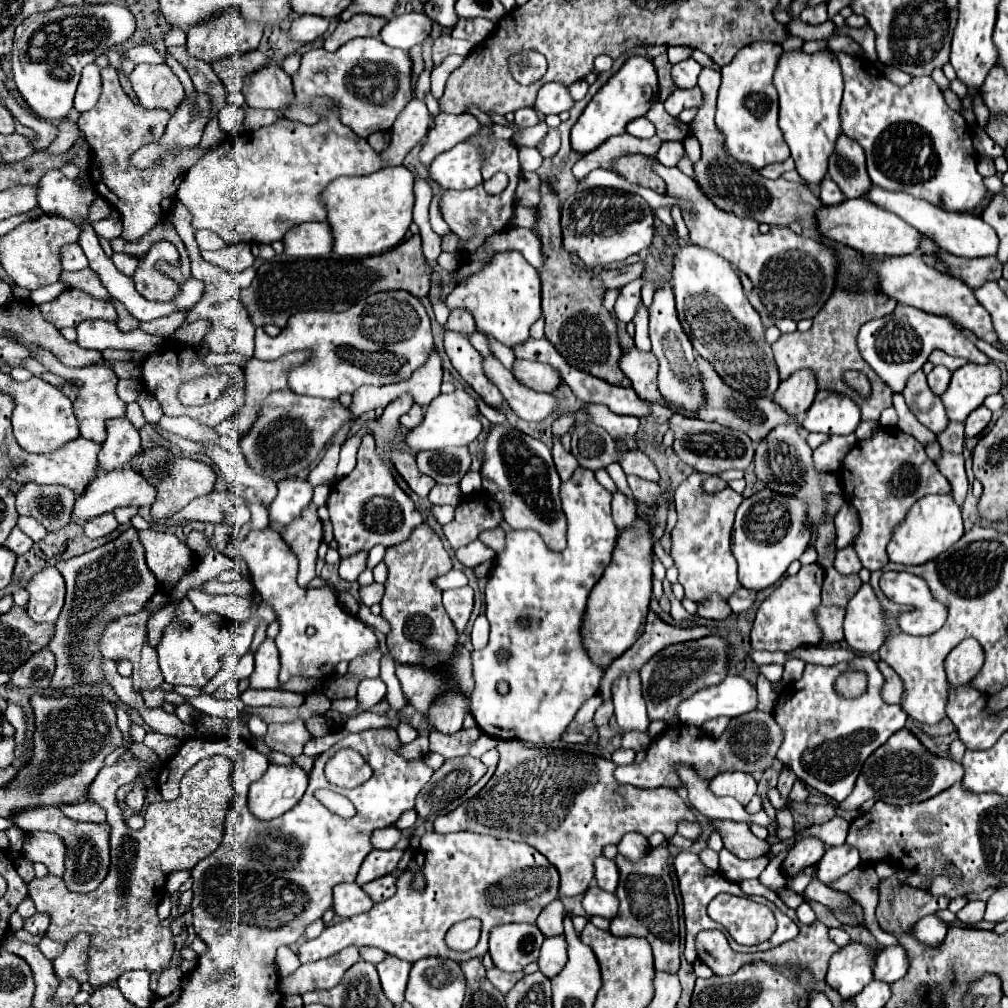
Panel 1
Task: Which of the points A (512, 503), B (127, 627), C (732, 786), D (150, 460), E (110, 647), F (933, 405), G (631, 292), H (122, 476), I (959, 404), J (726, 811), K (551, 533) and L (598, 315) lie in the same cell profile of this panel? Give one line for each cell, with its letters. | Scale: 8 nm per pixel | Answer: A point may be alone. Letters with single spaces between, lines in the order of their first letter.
A K
B E
C
D
F
G
H
I
J
L

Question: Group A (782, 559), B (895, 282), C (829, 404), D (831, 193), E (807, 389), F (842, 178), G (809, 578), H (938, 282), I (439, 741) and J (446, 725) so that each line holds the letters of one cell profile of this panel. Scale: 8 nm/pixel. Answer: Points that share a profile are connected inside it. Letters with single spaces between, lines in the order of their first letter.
A
B H
C
D
E
F
G
I
J

